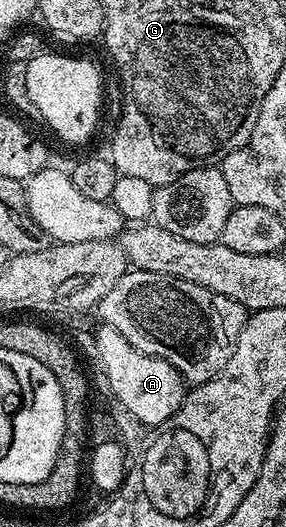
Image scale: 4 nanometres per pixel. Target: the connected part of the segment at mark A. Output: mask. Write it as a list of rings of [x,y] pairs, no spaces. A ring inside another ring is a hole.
[[[99,323],[93,333],[94,348],[98,351],[100,369],[108,376],[111,397],[143,426],[162,424],[181,406],[188,391],[182,375],[164,358],[156,358],[136,350],[120,330]]]

